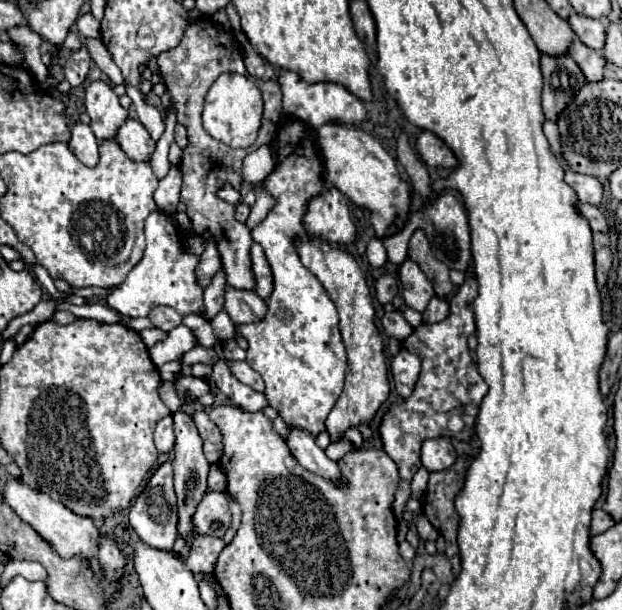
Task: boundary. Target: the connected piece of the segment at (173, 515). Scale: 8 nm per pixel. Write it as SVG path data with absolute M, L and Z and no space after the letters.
M164 463L146 483L144 491L138 495L136 503L130 509L130 527L140 535L140 539L160 551L172 551L174 541L178 537L178 511L176 511L176 495L172 485L172 465Z

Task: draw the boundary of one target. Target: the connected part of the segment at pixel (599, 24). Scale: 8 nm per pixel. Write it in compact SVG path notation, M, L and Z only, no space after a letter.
M572 13L570 19L568 19L570 27L574 29L574 33L578 35L578 39L592 47L592 49L602 49L604 47L604 41L606 41L606 25L604 21L594 21L590 17L582 17L578 13Z

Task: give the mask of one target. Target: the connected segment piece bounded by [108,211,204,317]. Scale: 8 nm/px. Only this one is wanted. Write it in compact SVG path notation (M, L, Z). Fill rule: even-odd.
M154 211L146 219L146 251L142 261L128 273L126 281L112 289L108 295L108 307L116 309L122 317L148 317L150 309L156 305L168 305L180 315L204 313L202 285L196 277L196 267L200 263L198 255L184 249L174 219L162 211Z

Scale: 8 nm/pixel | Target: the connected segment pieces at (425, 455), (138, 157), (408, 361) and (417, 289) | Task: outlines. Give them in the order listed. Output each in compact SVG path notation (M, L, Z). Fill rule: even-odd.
M448 437L426 439L422 443L422 465L428 471L444 471L456 461L456 451Z
M128 119L120 127L116 141L132 161L150 161L152 153L156 149L156 141L150 137L150 133L144 129L144 125L134 119Z
M400 349L400 353L392 359L392 377L394 377L394 385L396 391L402 399L410 397L410 393L414 391L414 385L418 381L418 373L420 373L420 359L406 351Z
M406 257L406 261L400 265L400 281L404 287L404 301L408 307L416 311L424 311L428 301L432 299L432 285L426 279L426 275L420 271L420 267Z

